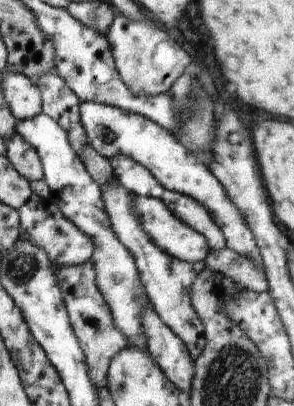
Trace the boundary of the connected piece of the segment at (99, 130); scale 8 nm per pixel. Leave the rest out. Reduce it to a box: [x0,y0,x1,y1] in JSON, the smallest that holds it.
[79,102,263,266]

